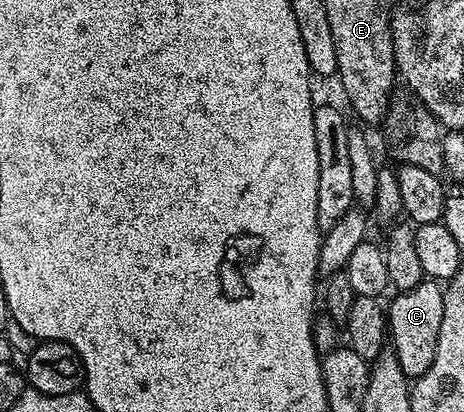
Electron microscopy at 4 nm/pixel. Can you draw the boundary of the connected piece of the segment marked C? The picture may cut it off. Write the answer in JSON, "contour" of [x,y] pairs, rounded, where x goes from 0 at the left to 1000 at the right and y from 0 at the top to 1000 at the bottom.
{"contour":[[[916,675],[901,694],[873,709],[853,709],[847,721],[845,740],[838,735],[832,748],[841,845],[851,857],[873,913],[894,917],[927,898],[927,879],[935,879],[935,850],[944,850],[944,801],[953,801],[957,699],[942,682]]]}

